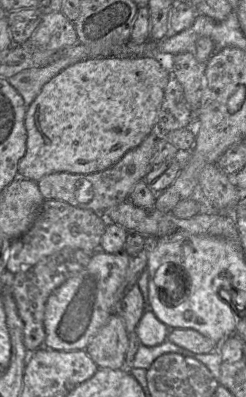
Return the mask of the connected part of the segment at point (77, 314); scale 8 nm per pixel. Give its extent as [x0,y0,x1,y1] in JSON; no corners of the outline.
[43,250,131,351]

